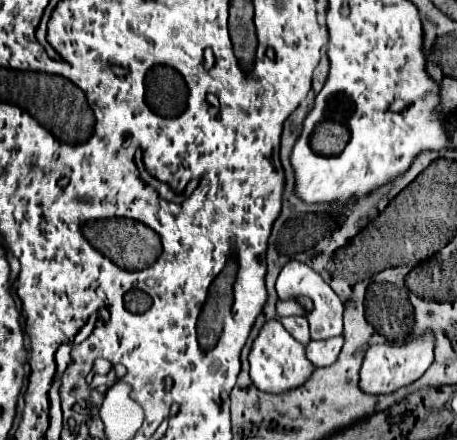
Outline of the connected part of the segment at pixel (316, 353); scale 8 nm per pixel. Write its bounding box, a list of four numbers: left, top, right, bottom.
[306,337,344,367]

